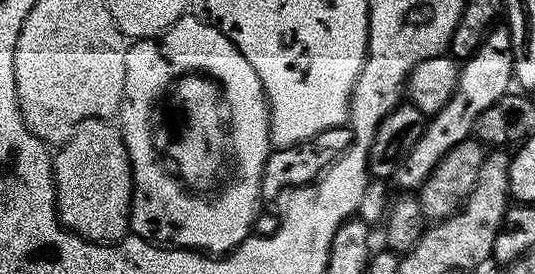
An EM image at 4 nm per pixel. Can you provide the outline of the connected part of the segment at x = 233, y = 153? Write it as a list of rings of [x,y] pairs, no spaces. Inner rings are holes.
[[[191,16],[178,17],[168,29],[164,29],[154,39],[141,37],[132,40],[127,45],[124,97],[117,114],[117,125],[123,132],[134,181],[128,223],[130,232],[143,241],[150,241],[164,247],[194,249],[208,255],[226,255],[231,250],[236,249],[240,243],[246,241],[253,233],[253,226],[259,211],[259,194],[264,192],[265,189],[265,184],[263,185],[263,168],[265,170],[268,168],[269,154],[273,149],[269,128],[269,110],[267,108],[267,99],[263,96],[261,79],[257,75],[257,71],[254,71],[249,61],[245,59],[245,55],[241,55],[239,48],[216,25],[212,25],[210,20],[204,19],[202,16],[199,16],[200,18]],[[183,81],[207,81],[207,85],[211,85],[211,89],[215,89],[215,137],[211,137],[211,148],[215,149],[215,169],[211,169],[211,173],[191,173],[191,177],[195,177],[195,181],[191,181],[191,177],[187,177],[187,173],[183,173],[183,165],[179,165],[179,160],[175,158],[175,152],[173,152],[174,145],[183,145],[183,133],[187,133],[187,125],[191,125],[191,117],[187,117],[187,109],[181,109],[179,89],[183,86]]]

